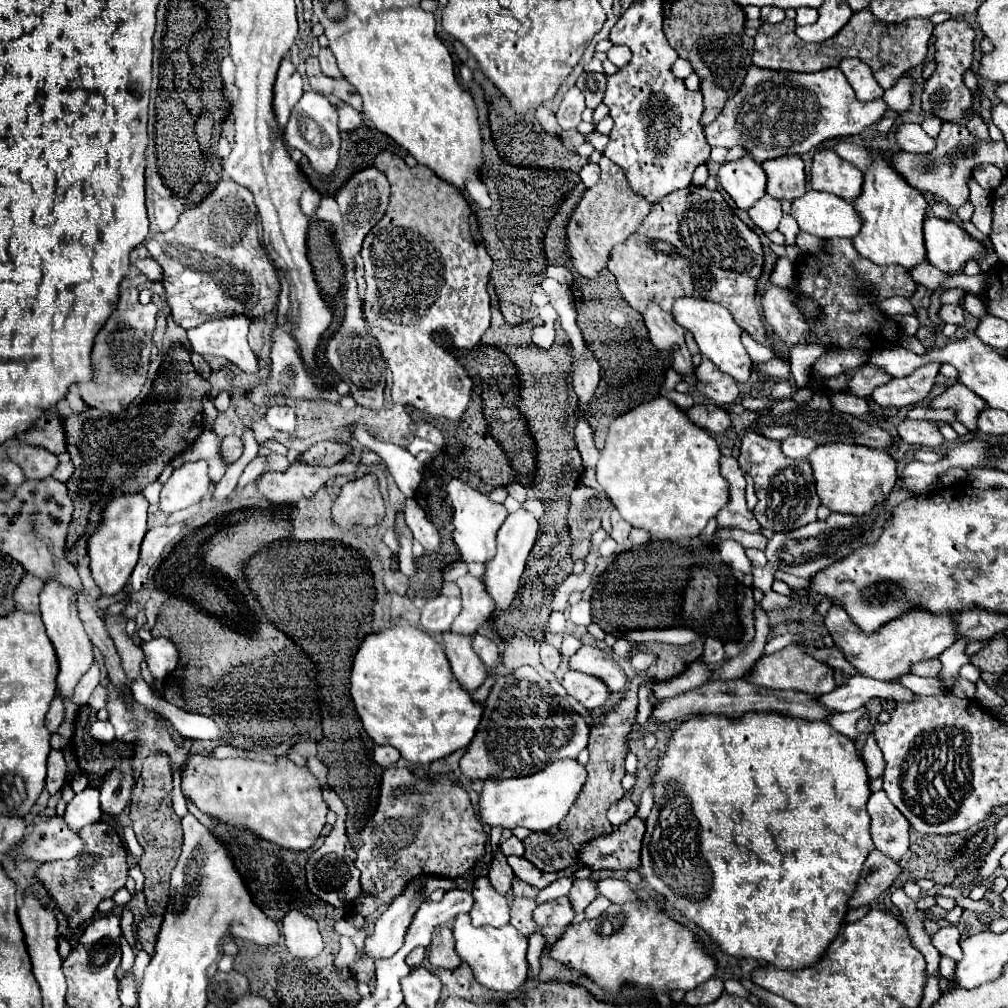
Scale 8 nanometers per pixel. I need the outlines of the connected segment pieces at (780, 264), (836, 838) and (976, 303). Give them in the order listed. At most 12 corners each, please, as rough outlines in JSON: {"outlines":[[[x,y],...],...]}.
{"outlines":[[[779,257],[771,281],[777,285],[793,285],[793,263]],[[699,713],[641,875],[725,953],[815,965],[867,855],[855,743]],[[973,293],[965,297],[963,309],[971,317],[987,315],[983,301]]]}

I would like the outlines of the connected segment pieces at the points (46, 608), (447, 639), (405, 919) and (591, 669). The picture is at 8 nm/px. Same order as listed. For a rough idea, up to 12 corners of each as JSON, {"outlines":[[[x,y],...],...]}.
{"outlines":[[[41,589],[41,617],[59,657],[57,689],[75,719],[73,687],[93,663],[73,589]],[[443,635],[445,655],[459,685],[469,693],[487,679],[471,637]],[[413,877],[379,915],[363,953],[391,957],[419,905],[456,879]],[[583,645],[569,667],[621,693],[629,679],[607,651]]]}

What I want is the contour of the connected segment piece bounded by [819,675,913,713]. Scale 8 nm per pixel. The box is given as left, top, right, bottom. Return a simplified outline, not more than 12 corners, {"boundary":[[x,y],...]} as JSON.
{"boundary":[[849,681],[819,697],[833,711],[857,711],[873,697],[913,701],[897,681]]}

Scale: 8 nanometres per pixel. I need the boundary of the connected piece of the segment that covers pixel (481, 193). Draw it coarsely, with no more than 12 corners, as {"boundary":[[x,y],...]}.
{"boundary":[[483,181],[467,183],[467,193],[479,207],[489,209],[491,197]]}

